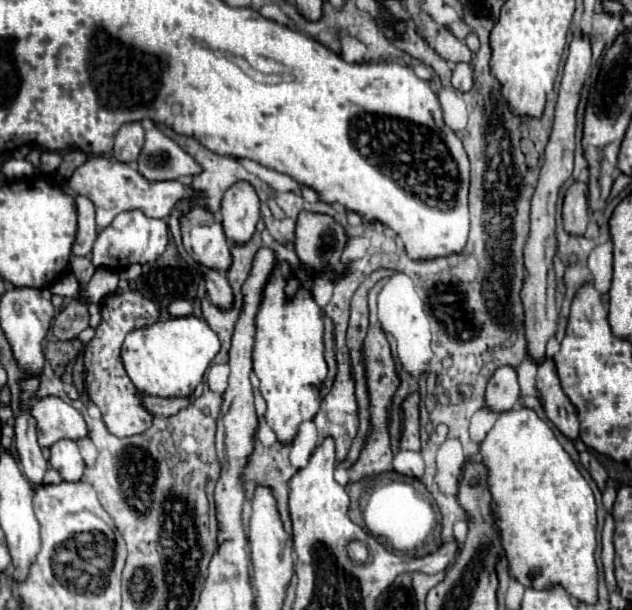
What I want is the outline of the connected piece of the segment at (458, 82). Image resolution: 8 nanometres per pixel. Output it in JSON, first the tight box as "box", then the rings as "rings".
{"box":[453,62,473,92],"rings":[[[459,62],[453,70],[453,88],[457,88],[459,92],[469,92],[473,86],[473,68],[471,64]]]}

